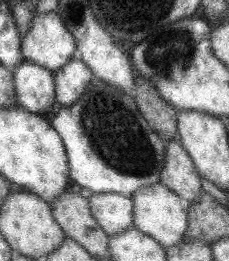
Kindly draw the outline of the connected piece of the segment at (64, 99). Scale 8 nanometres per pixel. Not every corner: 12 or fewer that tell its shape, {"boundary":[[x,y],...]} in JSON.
{"boundary":[[78,51],[56,74],[56,102],[76,102],[93,78]]}

